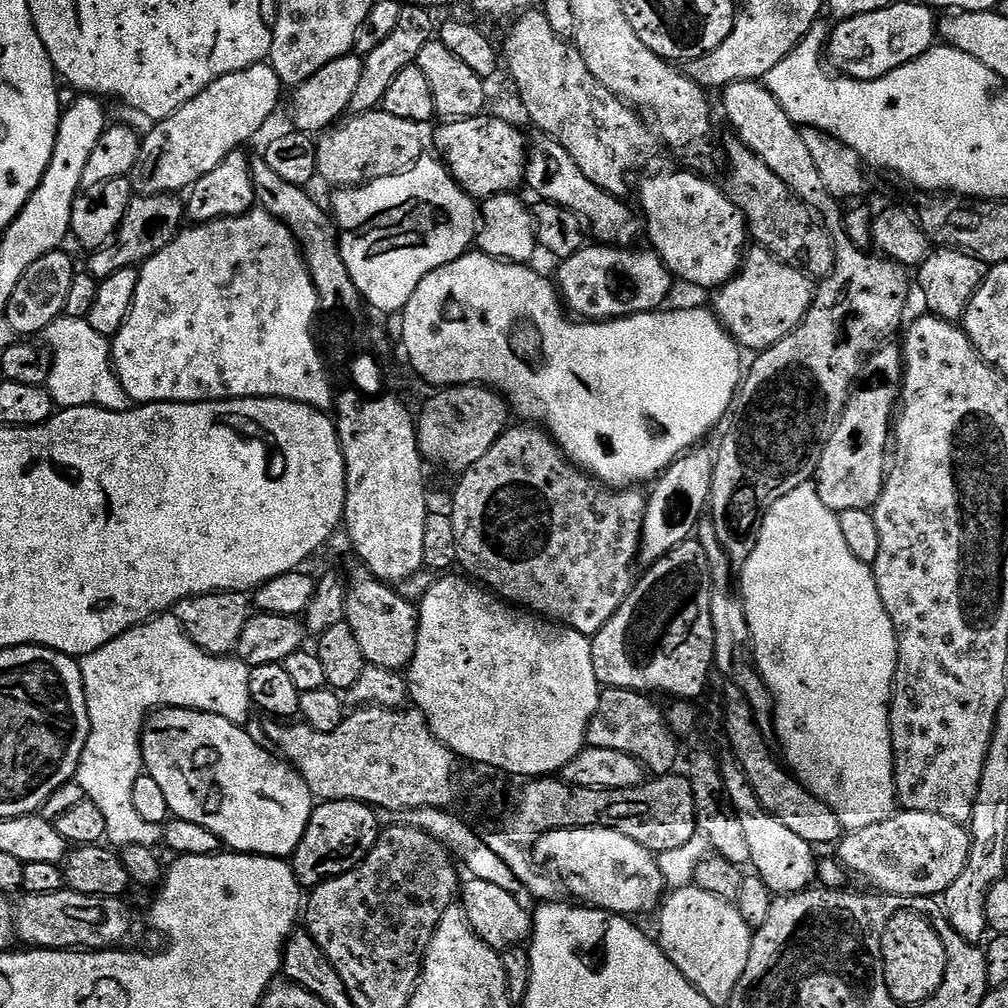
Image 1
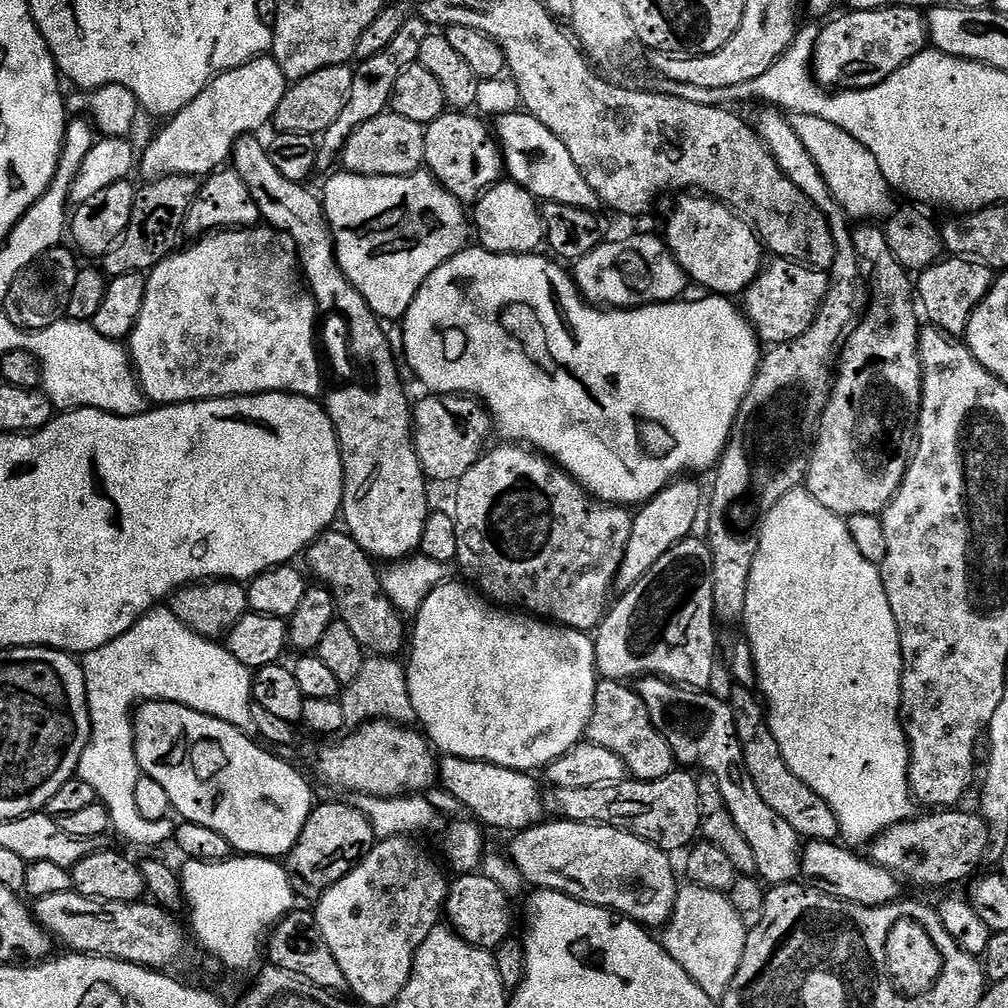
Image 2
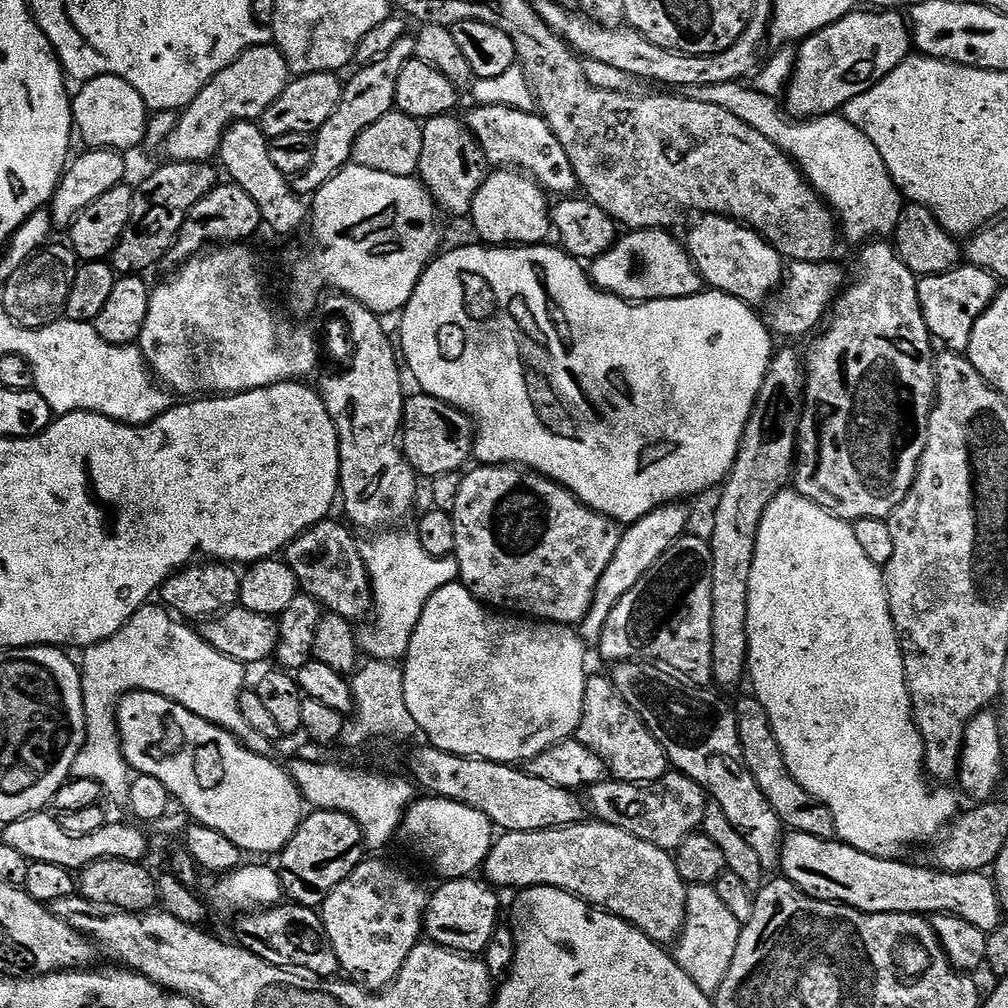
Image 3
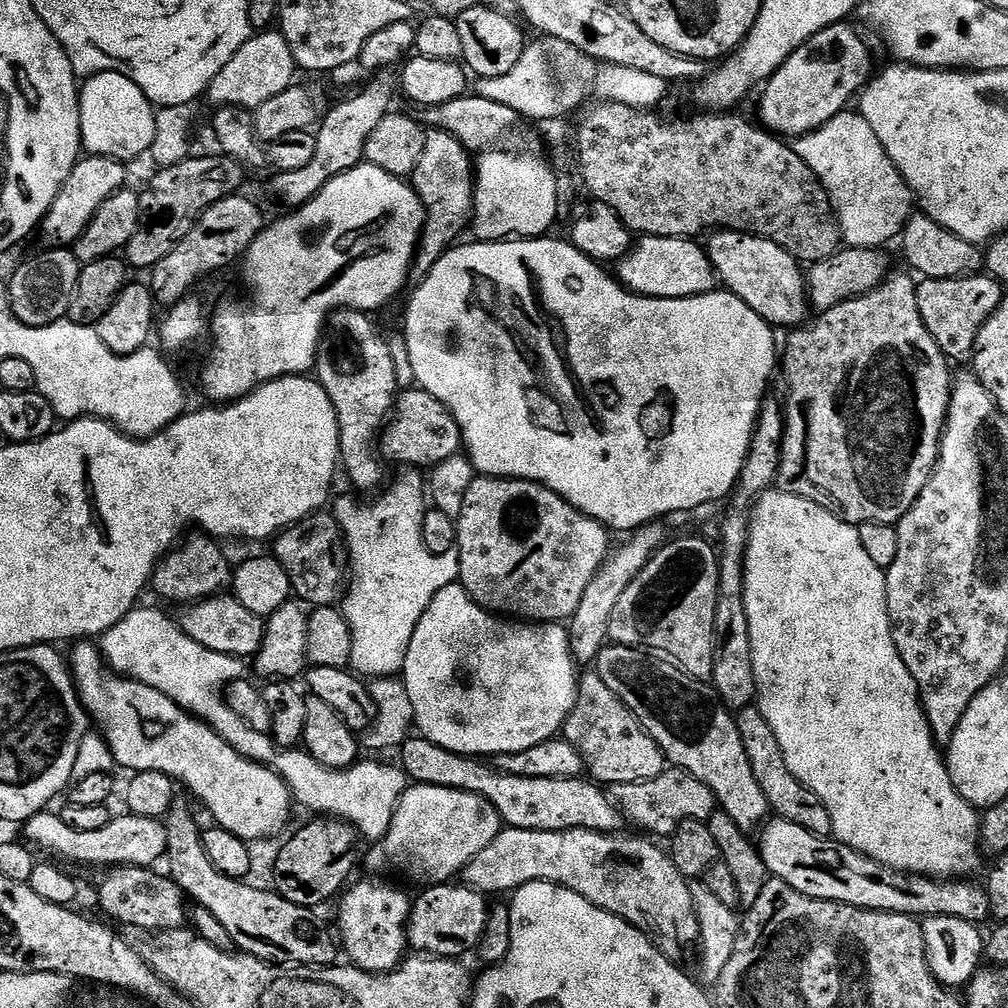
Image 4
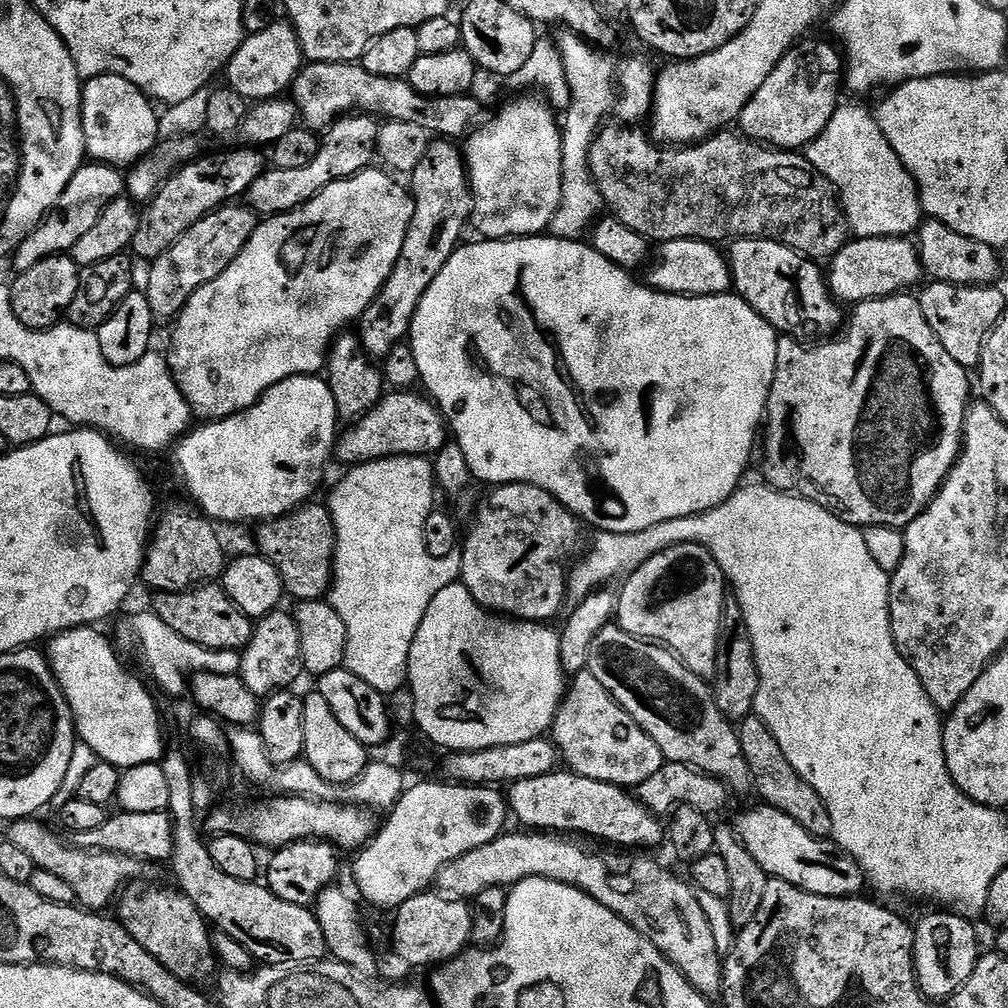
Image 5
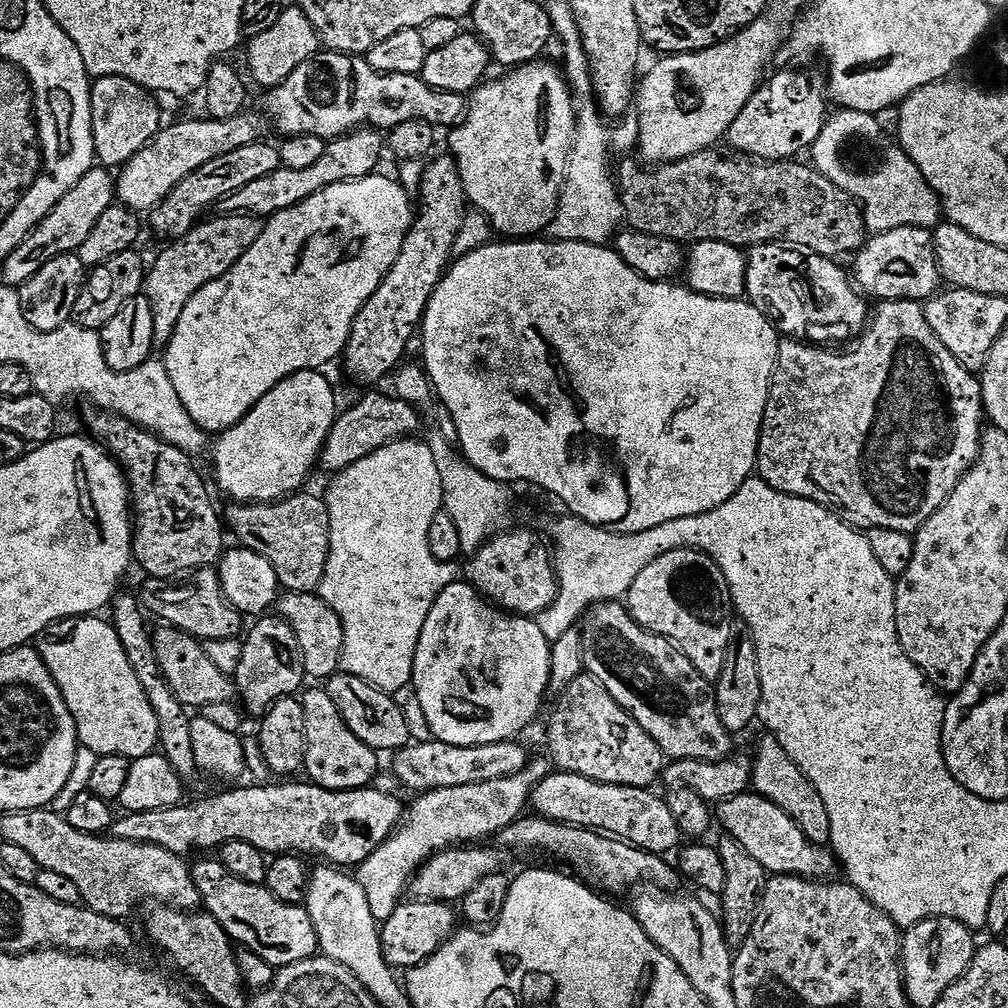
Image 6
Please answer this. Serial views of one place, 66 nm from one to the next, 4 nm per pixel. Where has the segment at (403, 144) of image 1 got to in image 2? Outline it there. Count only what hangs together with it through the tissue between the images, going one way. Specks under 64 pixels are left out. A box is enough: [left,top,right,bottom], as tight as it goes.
[339,110,426,176]

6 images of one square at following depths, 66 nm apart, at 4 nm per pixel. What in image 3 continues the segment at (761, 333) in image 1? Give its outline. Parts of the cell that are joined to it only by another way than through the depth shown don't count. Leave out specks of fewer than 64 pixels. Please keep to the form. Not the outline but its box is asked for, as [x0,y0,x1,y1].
[766,260,845,337]

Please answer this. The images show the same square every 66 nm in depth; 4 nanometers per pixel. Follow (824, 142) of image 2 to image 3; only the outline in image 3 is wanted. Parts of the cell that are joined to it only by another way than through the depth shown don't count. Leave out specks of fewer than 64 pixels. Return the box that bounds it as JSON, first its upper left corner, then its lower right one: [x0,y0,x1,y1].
[676,82,906,245]

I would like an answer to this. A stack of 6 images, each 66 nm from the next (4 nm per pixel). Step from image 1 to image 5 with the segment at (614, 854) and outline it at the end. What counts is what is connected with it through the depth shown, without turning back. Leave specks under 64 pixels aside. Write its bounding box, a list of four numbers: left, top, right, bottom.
[435,832,724,998]

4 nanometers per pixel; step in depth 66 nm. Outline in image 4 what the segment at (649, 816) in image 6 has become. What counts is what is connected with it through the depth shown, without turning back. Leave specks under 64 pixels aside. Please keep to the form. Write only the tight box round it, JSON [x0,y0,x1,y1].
[399,734,626,834]

